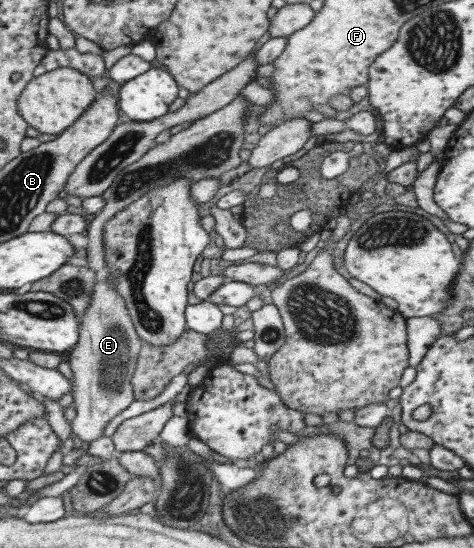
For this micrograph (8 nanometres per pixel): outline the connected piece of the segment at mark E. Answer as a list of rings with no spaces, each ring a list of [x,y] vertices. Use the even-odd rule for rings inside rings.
[[[115,271],[98,275],[89,306],[81,315],[77,342],[68,355],[72,372],[71,405],[75,411],[71,433],[82,442],[90,443],[104,436],[106,425],[133,402],[129,381],[143,341],[136,335],[123,301],[115,292],[115,275]]]

